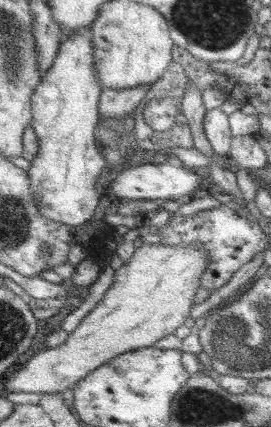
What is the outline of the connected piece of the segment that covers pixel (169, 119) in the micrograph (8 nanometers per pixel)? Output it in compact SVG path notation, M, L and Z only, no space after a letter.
M159 97L150 100L143 109L143 119L152 130L165 132L171 128L180 113L180 99Z

